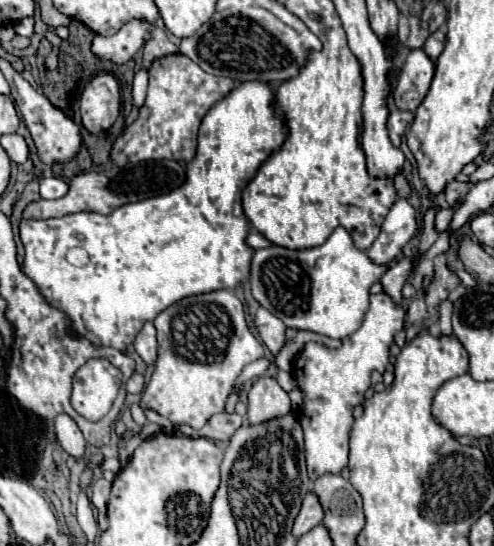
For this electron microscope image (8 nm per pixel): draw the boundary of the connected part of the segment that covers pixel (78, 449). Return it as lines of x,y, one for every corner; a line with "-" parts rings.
60,413
54,421
54,429
56,429
56,437
60,441
60,445
74,457
82,457
84,455
84,437
82,431
78,429
76,421
70,415

